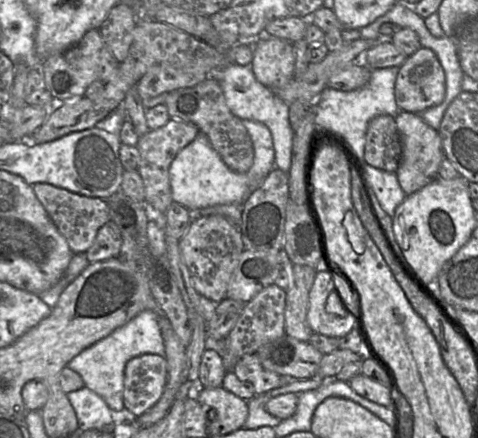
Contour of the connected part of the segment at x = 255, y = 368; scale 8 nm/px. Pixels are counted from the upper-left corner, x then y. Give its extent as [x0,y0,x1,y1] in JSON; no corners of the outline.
[233,353,299,395]

